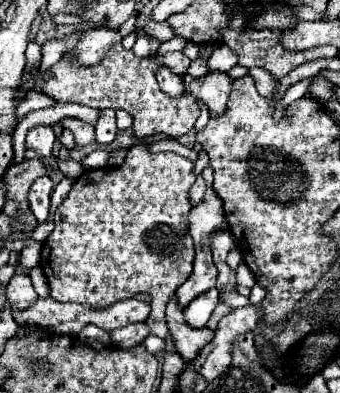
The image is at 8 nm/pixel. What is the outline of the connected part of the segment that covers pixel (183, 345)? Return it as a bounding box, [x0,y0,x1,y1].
[166,296,214,362]

